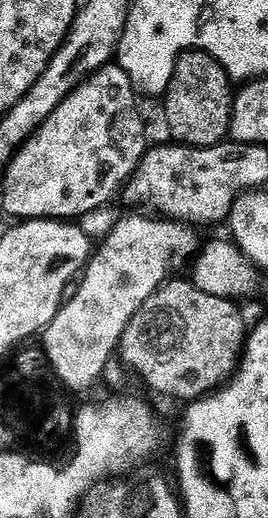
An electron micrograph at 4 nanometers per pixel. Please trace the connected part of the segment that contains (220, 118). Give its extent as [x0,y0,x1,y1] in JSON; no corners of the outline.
[162,50,234,146]

